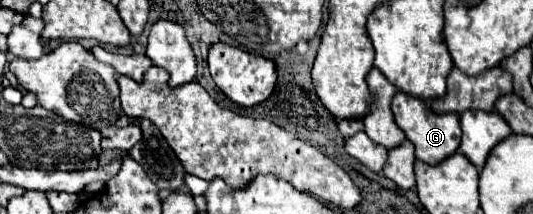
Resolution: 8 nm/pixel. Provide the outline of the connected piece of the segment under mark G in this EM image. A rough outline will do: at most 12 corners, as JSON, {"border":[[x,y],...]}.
{"border":[[397,93],[393,115],[415,157],[439,165],[461,139],[459,115]]}

